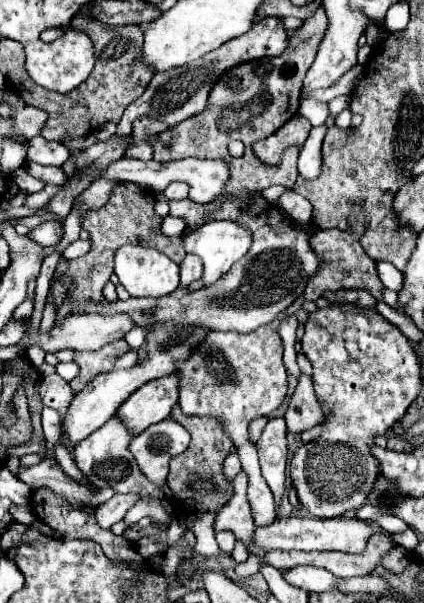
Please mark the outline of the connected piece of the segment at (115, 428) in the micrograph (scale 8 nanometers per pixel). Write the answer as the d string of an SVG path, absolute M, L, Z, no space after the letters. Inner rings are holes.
M113 417L103 427L99 427L87 439L83 439L81 443L77 443L73 447L73 459L75 459L77 467L83 471L83 475L89 479L89 483L95 487L111 487L117 493L137 493L141 497L147 497L147 495L161 497L161 493L165 493L165 491L161 487L157 487L155 483L151 483L147 477L143 477L133 455L129 453L131 439L133 439L133 435L121 425L119 419Z

